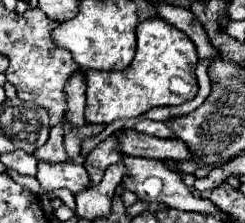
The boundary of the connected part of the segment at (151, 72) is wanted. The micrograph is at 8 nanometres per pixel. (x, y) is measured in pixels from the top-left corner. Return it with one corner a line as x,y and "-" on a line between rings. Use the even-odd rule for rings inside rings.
160,17
146,19
136,27
138,47
126,71
86,71
86,123
110,123
116,119
138,117
154,107
174,107
190,101
198,93
196,47
180,29

